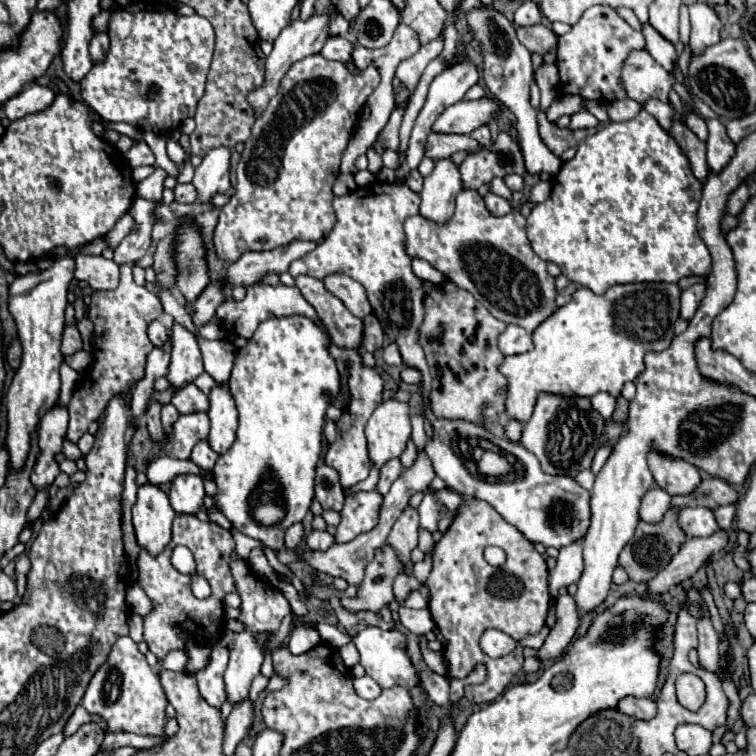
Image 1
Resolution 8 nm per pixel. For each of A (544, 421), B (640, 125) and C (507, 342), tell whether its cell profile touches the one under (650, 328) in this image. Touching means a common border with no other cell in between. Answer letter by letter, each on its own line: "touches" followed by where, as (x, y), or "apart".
A: touches (553, 394)
B: touches (623, 283)
C: touches (526, 351)

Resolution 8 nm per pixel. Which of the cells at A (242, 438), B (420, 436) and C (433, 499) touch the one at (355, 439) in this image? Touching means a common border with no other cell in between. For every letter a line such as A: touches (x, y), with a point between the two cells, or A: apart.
A: touches (331, 355)
B: apart
C: apart

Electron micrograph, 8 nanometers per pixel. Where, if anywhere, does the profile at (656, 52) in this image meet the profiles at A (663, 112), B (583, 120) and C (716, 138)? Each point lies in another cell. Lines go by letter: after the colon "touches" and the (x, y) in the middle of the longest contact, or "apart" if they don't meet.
A: apart
B: apart
C: apart

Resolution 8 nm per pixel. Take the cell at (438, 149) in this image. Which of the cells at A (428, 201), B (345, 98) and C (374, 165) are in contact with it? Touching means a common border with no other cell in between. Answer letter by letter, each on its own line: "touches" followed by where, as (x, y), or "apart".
A: touches (442, 157)
B: apart
C: apart

